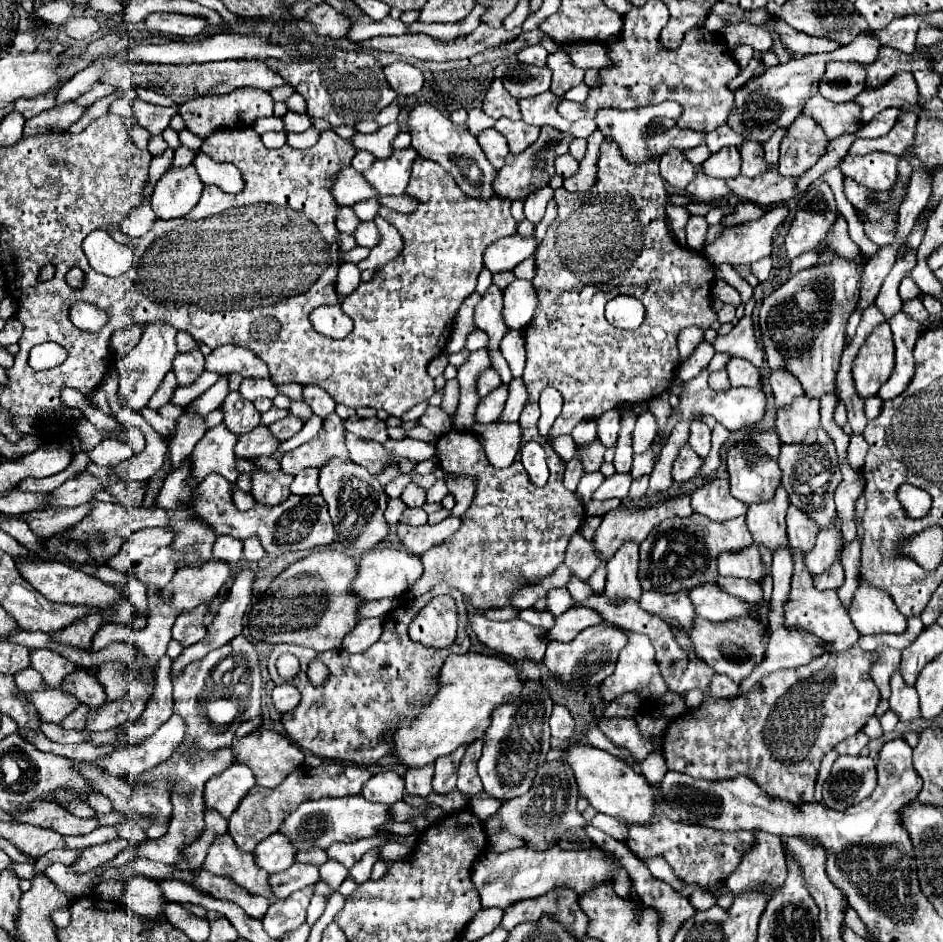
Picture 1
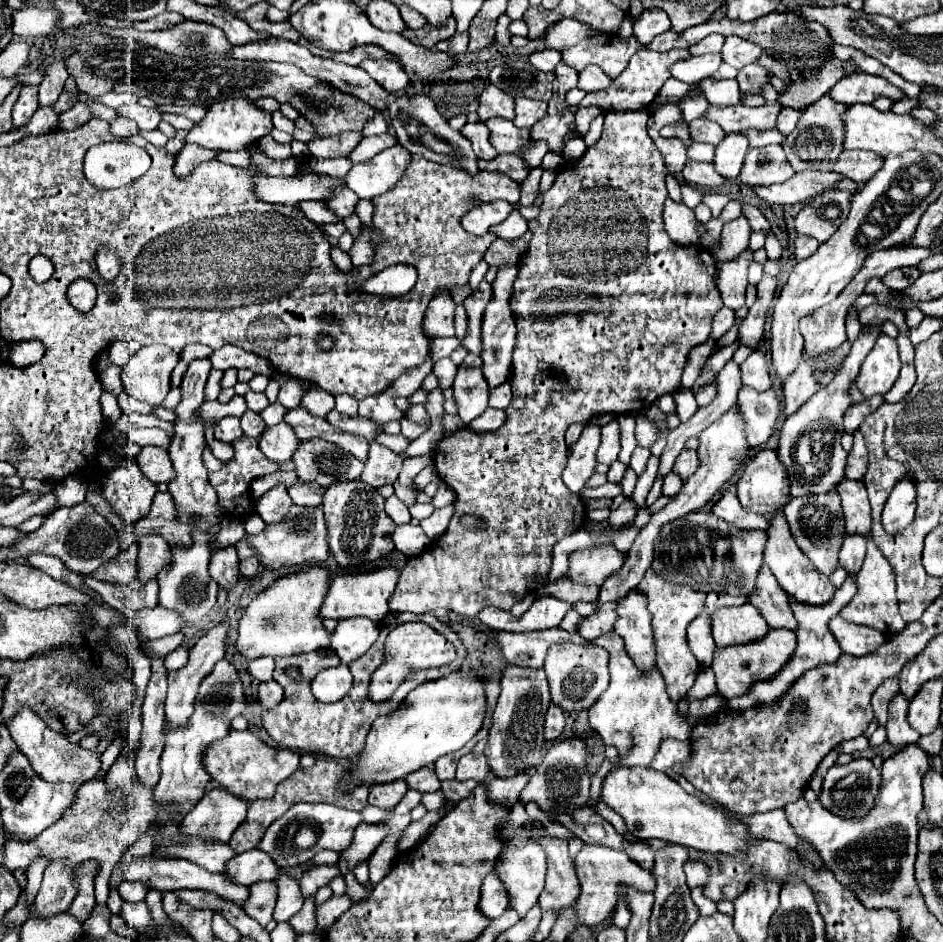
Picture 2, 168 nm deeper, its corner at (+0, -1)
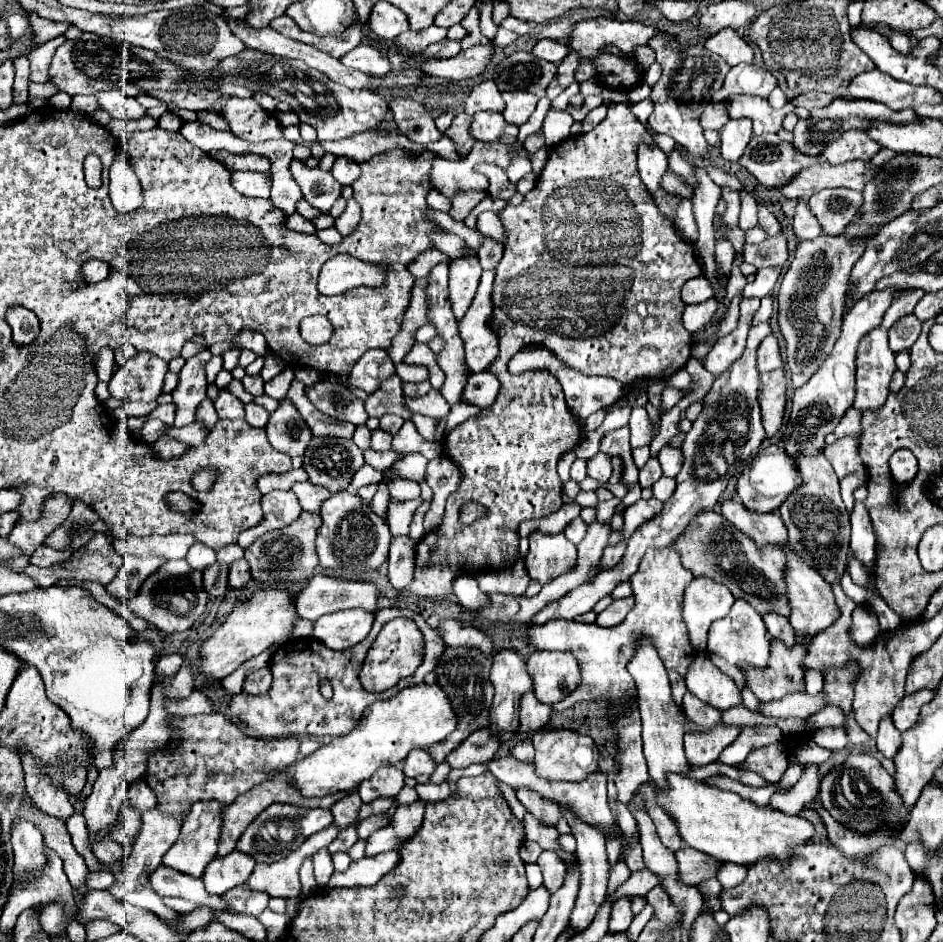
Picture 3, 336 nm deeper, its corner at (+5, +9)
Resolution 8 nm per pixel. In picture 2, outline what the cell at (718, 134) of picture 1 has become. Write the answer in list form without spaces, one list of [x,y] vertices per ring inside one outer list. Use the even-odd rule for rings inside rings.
[[[745,130],[741,134],[749,138],[749,146],[751,148],[769,146],[769,144],[781,144],[785,140],[783,134],[777,132],[777,130]]]

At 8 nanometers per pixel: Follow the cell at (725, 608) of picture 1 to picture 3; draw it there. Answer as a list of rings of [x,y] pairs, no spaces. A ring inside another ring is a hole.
[[[736,600],[730,614],[714,622],[708,634],[708,658],[714,662],[714,666],[718,666],[726,676],[730,676],[736,682],[740,692],[746,688],[746,676],[742,672],[742,664],[750,664],[758,668],[768,666],[770,640],[766,636],[766,626],[762,622],[762,616],[748,602]]]

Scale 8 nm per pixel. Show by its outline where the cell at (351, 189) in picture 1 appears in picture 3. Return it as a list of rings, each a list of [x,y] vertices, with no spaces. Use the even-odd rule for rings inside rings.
[[[232,172],[232,186],[244,194],[244,196],[258,196],[258,198],[268,198],[270,196],[270,186],[272,178],[262,178],[258,172]]]

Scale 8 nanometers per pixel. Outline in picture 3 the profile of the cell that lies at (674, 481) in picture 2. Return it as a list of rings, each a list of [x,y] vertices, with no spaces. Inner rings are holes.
[[[660,478],[652,490],[654,490],[654,498],[660,500],[660,502],[666,502],[672,494],[674,494],[674,488],[676,488],[676,480],[674,478]]]

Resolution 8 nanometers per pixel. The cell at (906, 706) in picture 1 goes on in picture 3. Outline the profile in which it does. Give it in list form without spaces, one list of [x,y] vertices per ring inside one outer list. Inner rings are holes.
[[[884,718],[880,722],[880,732],[878,732],[878,738],[876,738],[876,748],[882,752],[884,758],[894,760],[894,756],[900,750],[900,746],[902,746],[900,732],[894,728],[892,718]]]

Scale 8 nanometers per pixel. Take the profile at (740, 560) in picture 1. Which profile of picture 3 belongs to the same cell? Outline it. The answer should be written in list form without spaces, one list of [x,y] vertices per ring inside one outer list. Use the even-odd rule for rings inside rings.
[[[766,614],[764,624],[772,636],[772,642],[782,642],[784,646],[794,646],[794,630],[790,630],[790,622],[784,620],[780,614]]]

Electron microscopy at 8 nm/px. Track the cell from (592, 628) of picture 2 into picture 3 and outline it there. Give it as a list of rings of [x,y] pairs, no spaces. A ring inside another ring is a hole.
[[[634,596],[622,598],[622,600],[614,600],[602,614],[598,614],[596,624],[600,626],[618,626],[620,622],[624,622],[626,614],[634,608]]]

